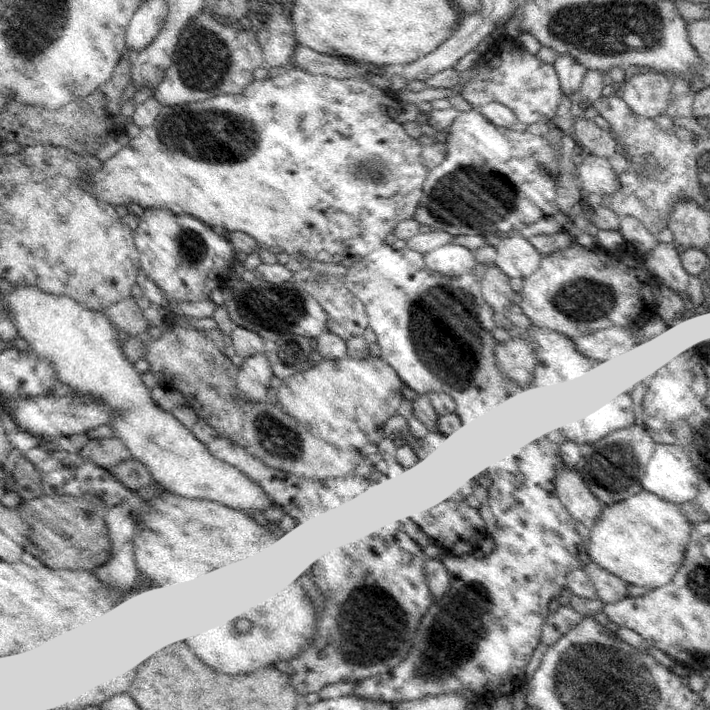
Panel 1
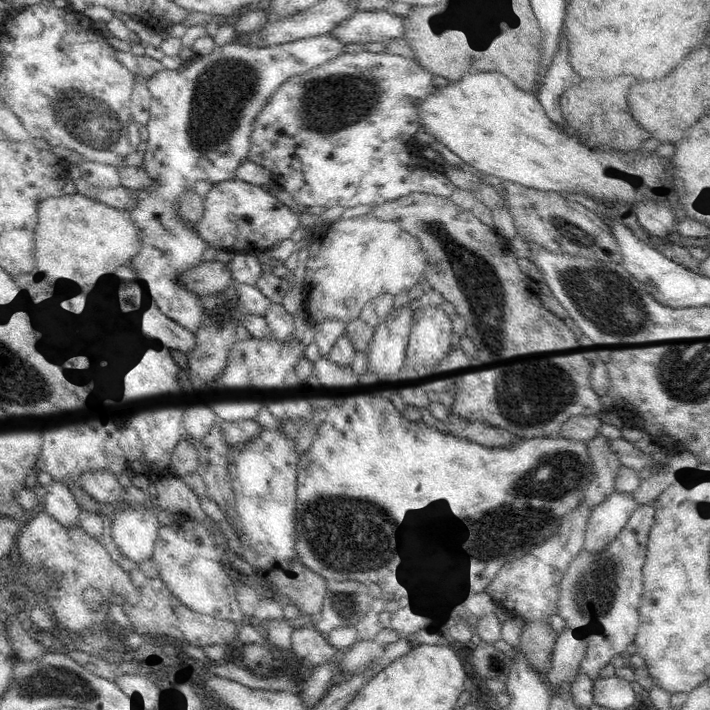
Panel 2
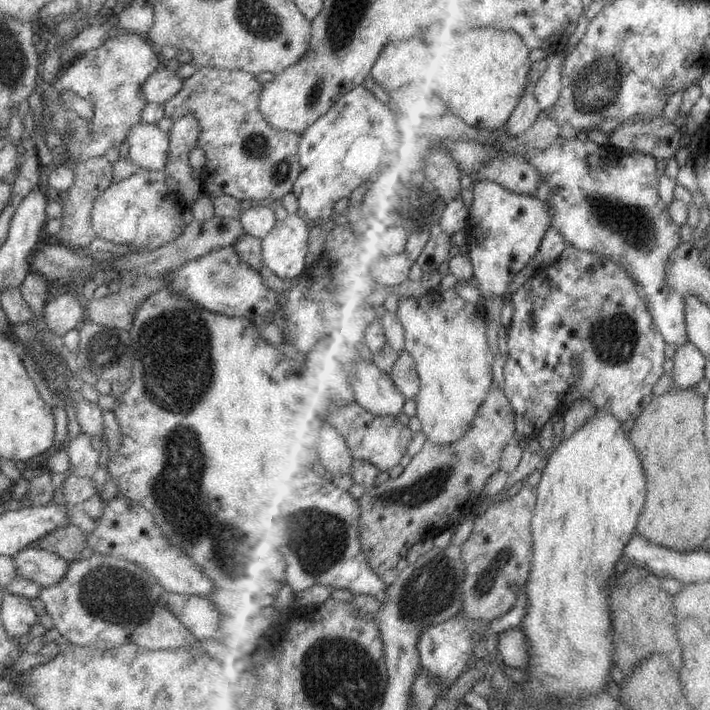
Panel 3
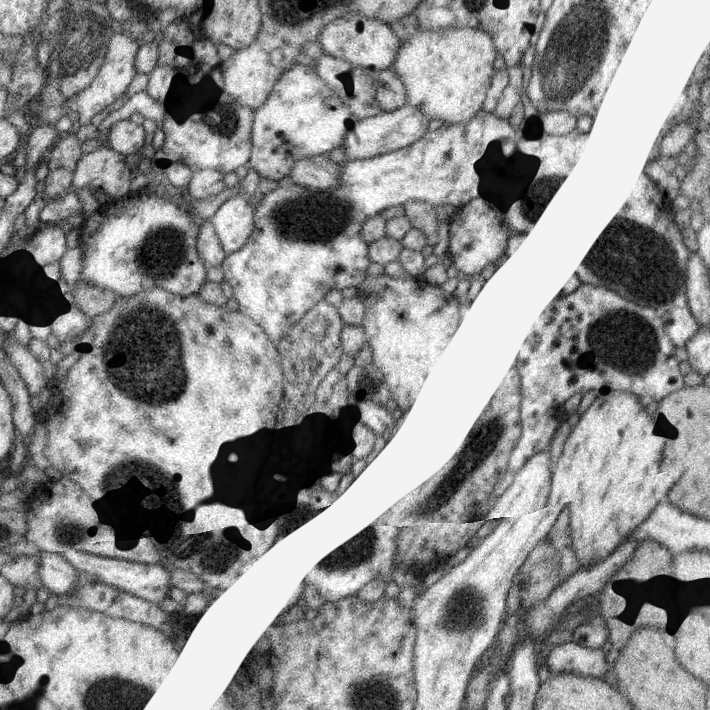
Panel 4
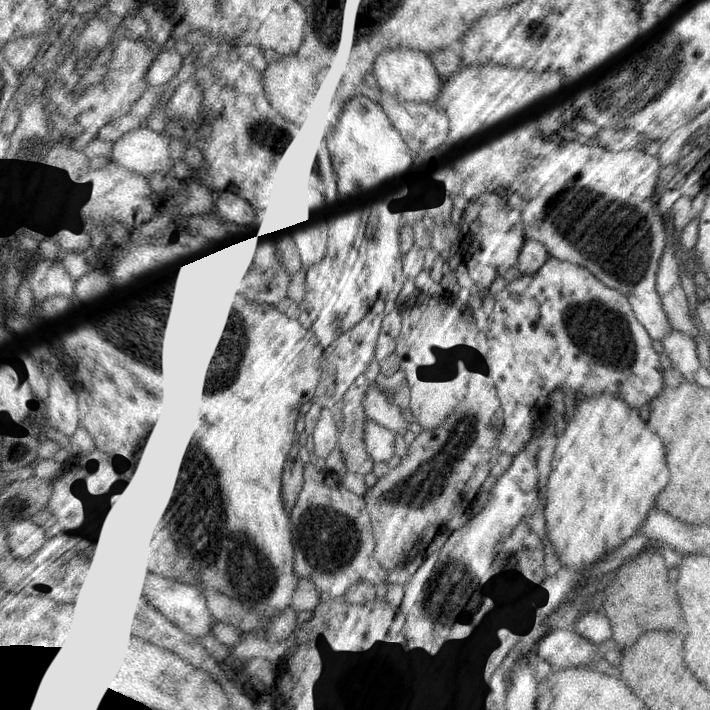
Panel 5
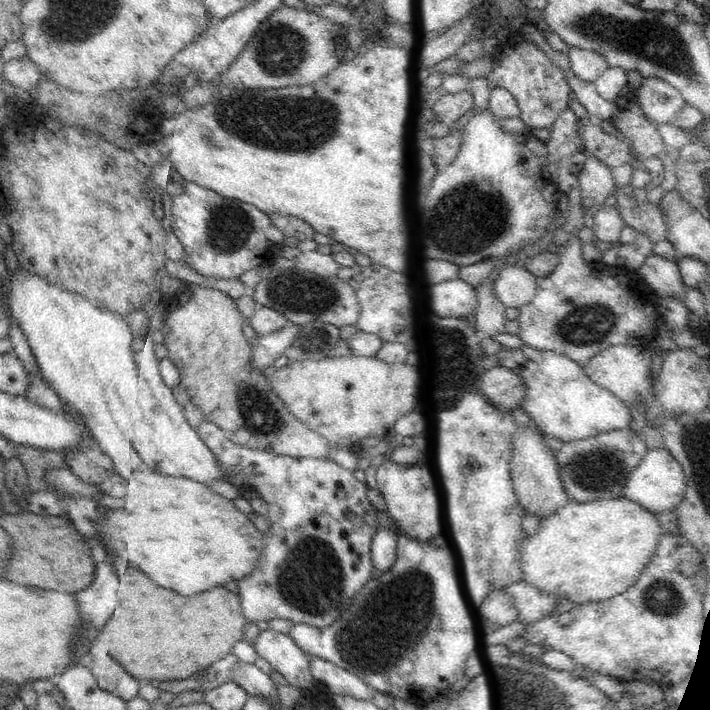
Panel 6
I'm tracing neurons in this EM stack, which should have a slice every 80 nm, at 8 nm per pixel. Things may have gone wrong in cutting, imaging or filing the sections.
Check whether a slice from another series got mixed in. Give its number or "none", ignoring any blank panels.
none

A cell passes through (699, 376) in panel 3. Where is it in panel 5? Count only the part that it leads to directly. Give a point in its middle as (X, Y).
(680, 349)

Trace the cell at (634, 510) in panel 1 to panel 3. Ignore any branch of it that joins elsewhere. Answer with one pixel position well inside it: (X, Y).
(483, 72)

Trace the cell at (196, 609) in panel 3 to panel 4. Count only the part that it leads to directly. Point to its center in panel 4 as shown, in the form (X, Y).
(150, 581)

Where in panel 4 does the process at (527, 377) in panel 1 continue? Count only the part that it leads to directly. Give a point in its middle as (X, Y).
(316, 174)

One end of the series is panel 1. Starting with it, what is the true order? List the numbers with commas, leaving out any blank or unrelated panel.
1, 6, 4, 5, 2, 3

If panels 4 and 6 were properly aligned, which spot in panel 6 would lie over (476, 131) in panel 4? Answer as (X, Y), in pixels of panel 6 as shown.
(487, 566)

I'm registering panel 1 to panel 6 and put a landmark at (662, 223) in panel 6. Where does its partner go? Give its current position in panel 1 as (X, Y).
(660, 210)

